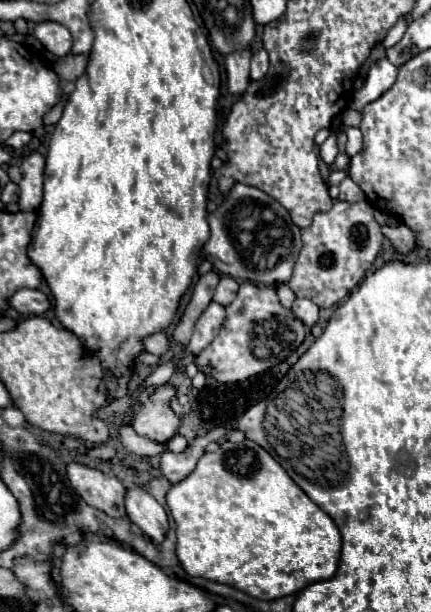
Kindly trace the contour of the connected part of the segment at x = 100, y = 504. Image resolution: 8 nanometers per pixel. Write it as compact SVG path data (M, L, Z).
M67 464L67 476L73 484L75 492L93 508L105 512L111 518L125 516L125 492L127 488L119 478L105 476L99 470L81 466L81 464Z

